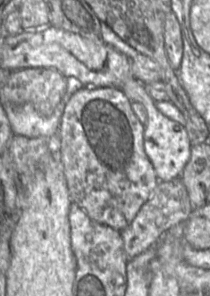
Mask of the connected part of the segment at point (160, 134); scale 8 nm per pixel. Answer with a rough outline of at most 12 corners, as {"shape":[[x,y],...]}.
{"shape":[[134,77],[120,87],[147,112],[144,150],[159,181],[179,178],[190,159],[185,127],[155,106]]}

